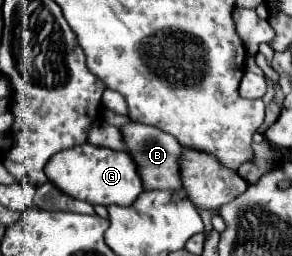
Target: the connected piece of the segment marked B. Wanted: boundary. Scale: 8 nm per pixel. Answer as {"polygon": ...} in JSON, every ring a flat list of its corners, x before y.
{"polygon":[[129,121,125,125,119,127,121,135,123,135,123,143,127,147,127,153,131,155,131,159,137,165,137,173,143,181,143,189,169,189,169,191,177,191,183,187,181,181,181,155,183,155,183,147,179,145,179,141,173,139,173,135,159,131,159,127,151,127,139,121]]}

